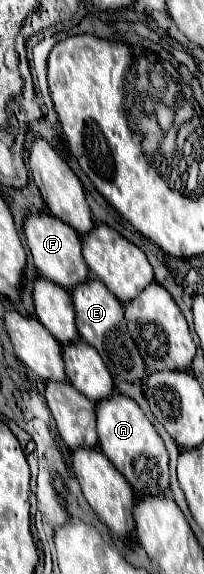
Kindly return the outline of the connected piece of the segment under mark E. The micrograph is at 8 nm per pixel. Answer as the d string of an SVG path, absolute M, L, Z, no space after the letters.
M92 278L84 284L78 284L72 290L72 300L74 300L74 308L76 308L76 326L78 326L80 338L98 350L98 354L102 356L104 364L108 366L110 374L124 382L144 380L146 364L134 344L134 338L128 332L122 302L116 300L114 294L96 278Z

